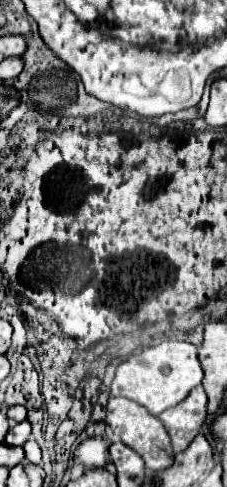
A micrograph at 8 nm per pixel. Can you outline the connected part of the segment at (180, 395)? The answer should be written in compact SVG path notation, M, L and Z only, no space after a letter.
M166 340L158 346L144 348L142 352L136 352L128 356L118 368L112 382L112 396L124 396L130 398L150 410L150 414L160 416L164 410L178 406L192 388L202 384L204 372L198 362L198 350L190 342L180 340Z

